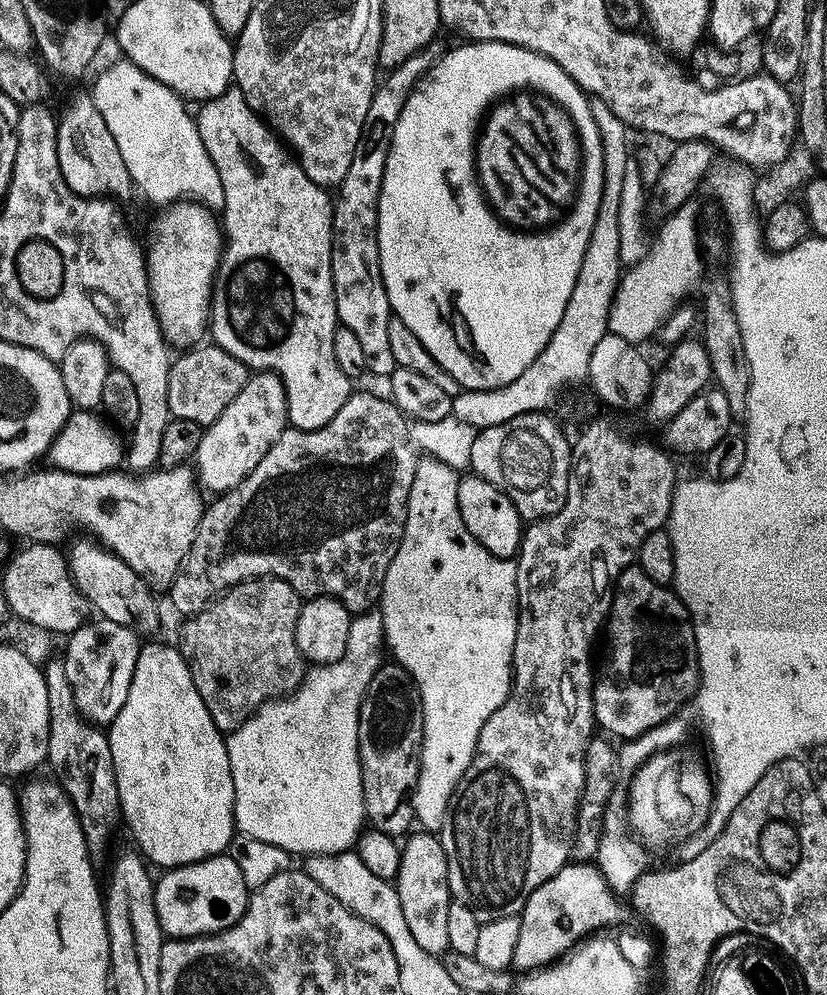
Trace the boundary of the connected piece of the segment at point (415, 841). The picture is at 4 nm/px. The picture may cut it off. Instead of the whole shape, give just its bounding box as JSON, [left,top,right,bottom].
[394,830,454,957]

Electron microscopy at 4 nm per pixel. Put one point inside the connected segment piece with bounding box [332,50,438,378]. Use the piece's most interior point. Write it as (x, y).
(361, 305)

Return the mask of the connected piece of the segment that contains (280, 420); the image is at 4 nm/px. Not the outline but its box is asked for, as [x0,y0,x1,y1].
[194,372,289,494]

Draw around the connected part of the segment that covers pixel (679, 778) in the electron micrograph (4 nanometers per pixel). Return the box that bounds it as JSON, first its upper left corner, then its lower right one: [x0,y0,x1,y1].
[626,750,714,846]

